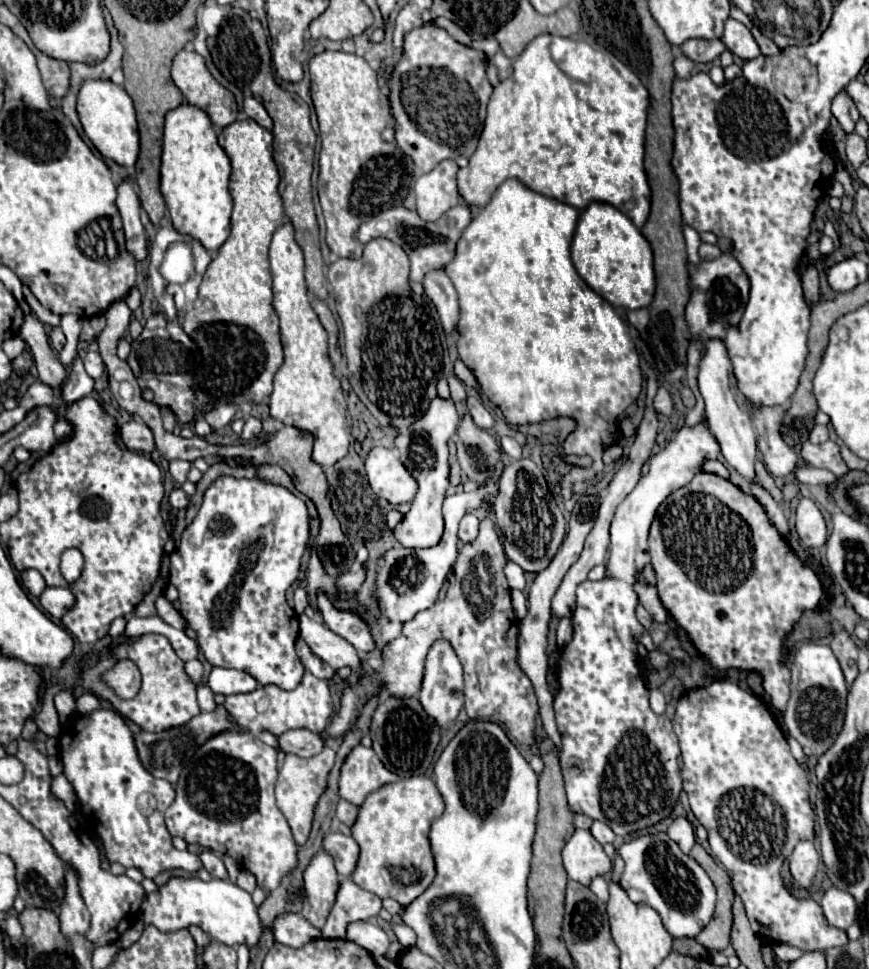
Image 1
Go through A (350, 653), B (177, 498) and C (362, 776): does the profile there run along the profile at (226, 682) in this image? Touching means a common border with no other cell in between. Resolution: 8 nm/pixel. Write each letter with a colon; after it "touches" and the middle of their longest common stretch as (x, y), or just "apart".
A: apart
B: apart
C: apart

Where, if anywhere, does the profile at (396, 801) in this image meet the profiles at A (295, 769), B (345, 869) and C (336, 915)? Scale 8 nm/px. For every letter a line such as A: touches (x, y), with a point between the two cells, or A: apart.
A: apart
B: touches (358, 855)
C: touches (366, 889)

